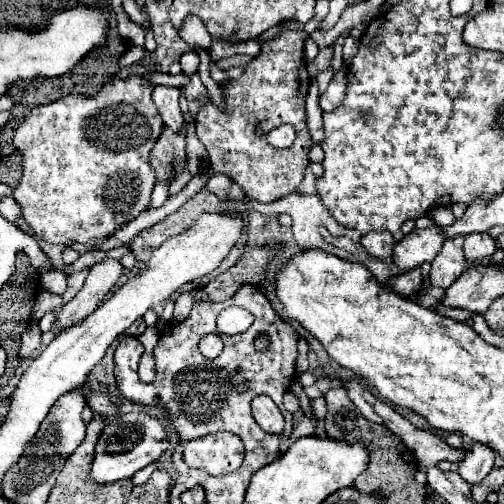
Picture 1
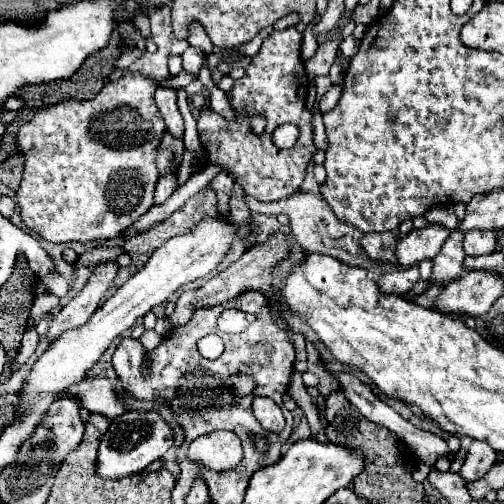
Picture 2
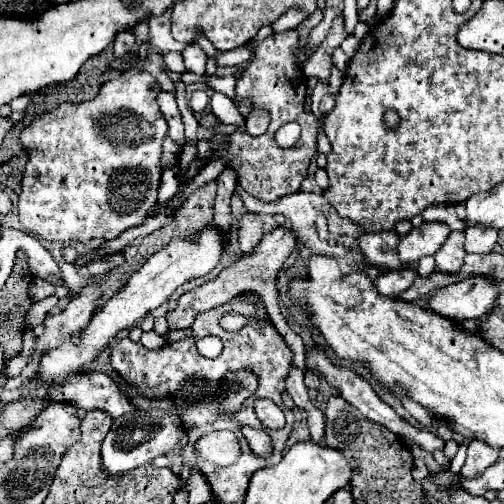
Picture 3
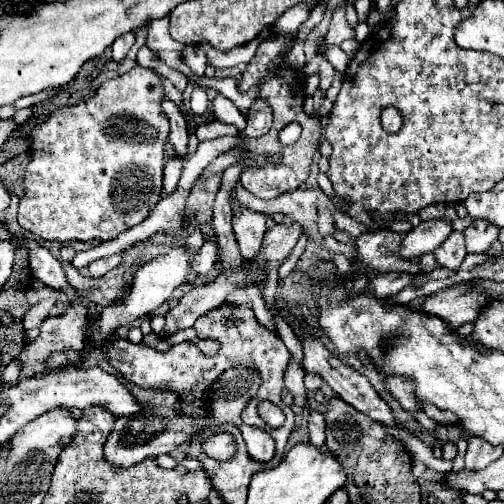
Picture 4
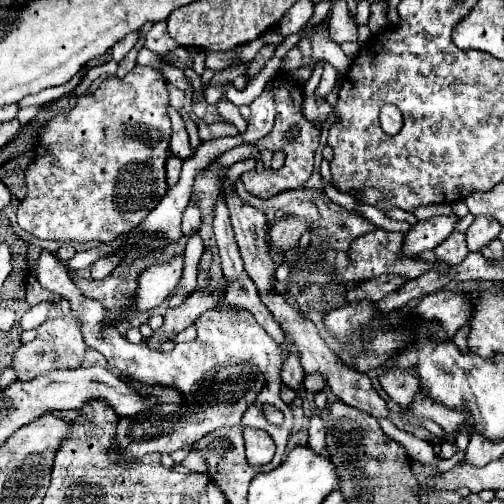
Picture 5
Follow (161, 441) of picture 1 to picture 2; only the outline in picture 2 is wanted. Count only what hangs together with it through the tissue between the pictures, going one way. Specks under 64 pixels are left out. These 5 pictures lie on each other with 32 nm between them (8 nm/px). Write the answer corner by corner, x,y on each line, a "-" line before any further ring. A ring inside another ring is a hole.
126,412
110,422
104,438
98,446
96,476
104,480
120,480
144,470
150,462
162,458
172,446
172,428
156,412

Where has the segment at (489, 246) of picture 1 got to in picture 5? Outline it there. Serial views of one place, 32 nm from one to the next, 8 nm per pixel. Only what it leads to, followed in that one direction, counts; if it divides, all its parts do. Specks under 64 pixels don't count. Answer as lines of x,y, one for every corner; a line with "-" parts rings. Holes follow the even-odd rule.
488,216
476,218
472,222
472,226
466,230
466,244
470,252
480,252
484,246
488,246
494,238
498,238
500,232
500,224
496,224
494,220
488,220

